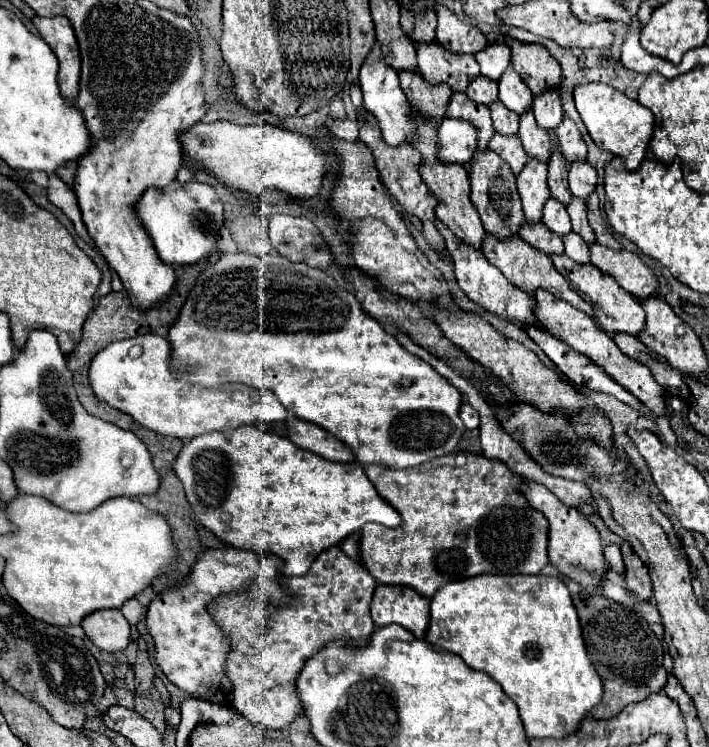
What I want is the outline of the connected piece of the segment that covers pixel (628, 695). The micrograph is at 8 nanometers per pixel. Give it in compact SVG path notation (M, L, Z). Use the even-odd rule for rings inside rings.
M579 593L573 599L583 629L583 641L591 663L603 679L603 699L589 715L595 719L611 719L631 703L639 703L653 693L659 693L667 683L663 667L663 645L651 631L651 625L621 603L609 601L603 595Z

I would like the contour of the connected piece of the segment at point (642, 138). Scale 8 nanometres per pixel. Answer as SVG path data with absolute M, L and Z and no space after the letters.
M585 83L575 87L573 91L575 107L597 147L609 151L615 157L625 161L629 171L635 171L641 161L645 159L649 139L653 135L653 115L637 101L625 97L621 91L615 91L611 85L605 83Z

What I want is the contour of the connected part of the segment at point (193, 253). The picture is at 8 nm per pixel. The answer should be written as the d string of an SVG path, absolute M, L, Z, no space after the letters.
M173 181L165 189L147 189L137 203L137 213L159 257L167 265L193 265L219 251L217 241L223 227L223 203L209 183L189 181L181 185Z

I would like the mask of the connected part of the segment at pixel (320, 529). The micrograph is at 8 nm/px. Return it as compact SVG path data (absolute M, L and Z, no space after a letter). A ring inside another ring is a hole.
M245 425L245 427L237 427L233 431L227 431L227 433L207 433L207 435L199 435L199 437L193 437L191 441L187 441L181 449L181 453L177 455L175 459L175 473L177 477L181 479L183 483L183 489L185 489L185 495L187 495L187 501L193 509L193 515L217 537L221 539L223 543L227 545L233 545L237 549L247 549L247 551L255 551L257 555L265 557L265 555L275 555L279 559L283 559L283 567L279 569L281 573L285 575L305 575L311 567L311 563L315 561L315 555L319 555L325 547L331 547L331 545L339 545L347 535L351 535L353 531L359 531L365 523L373 521L373 523L381 523L381 525L387 525L387 527L399 527L401 525L401 517L399 513L385 501L379 497L379 493L375 491L373 483L367 479L363 467L359 463L333 463L333 461L327 461L311 451L305 451L301 447L297 447L295 443L291 443L287 437L279 437L277 433L267 433L255 425Z

